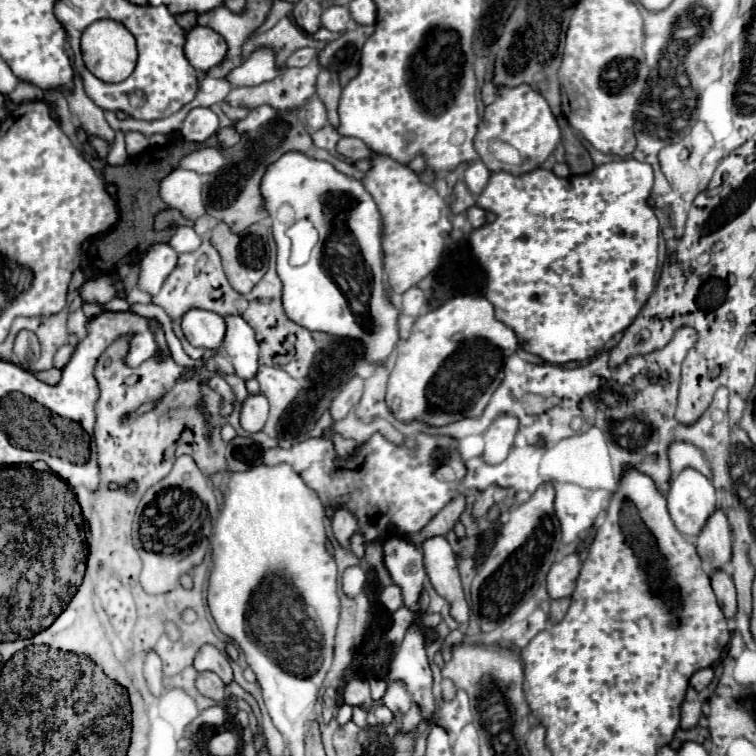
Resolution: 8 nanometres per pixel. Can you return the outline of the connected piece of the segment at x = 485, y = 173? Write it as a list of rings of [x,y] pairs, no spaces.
[[[481,161],[471,163],[465,171],[465,183],[473,195],[479,195],[485,189],[489,177],[491,177],[491,171]]]

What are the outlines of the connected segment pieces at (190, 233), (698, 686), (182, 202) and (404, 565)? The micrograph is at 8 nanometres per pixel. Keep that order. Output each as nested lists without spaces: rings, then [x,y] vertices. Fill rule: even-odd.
[[[177,227],[175,235],[171,237],[169,245],[177,253],[191,253],[201,245],[201,237],[193,231],[193,227]]]
[[[707,667],[707,669],[701,669],[701,671],[697,671],[697,673],[693,675],[691,687],[693,687],[695,691],[701,691],[701,689],[705,689],[711,681],[713,681],[713,669]]]
[[[175,169],[161,181],[161,199],[181,211],[181,215],[189,221],[205,215],[203,199],[201,199],[201,177],[195,171]]]
[[[391,537],[383,545],[385,551],[385,567],[389,569],[393,583],[403,591],[405,607],[417,611],[419,609],[419,593],[423,589],[425,567],[423,553],[413,543],[405,543],[405,537]]]

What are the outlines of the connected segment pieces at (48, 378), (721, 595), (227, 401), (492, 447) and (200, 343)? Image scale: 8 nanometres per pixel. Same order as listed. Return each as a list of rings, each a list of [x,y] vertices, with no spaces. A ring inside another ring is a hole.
[[[53,367],[53,368],[51,368],[50,370],[47,370],[47,371],[35,373],[35,376],[39,380],[41,380],[41,381],[43,381],[47,384],[55,385],[60,381],[61,373],[62,373],[61,370]]]
[[[721,569],[721,571],[715,571],[713,577],[711,577],[711,583],[713,583],[713,591],[717,595],[717,601],[725,613],[727,619],[733,619],[735,613],[737,613],[737,599],[735,599],[735,585],[733,585],[733,579]]]
[[[217,375],[217,381],[209,381],[209,387],[215,389],[222,397],[221,417],[229,417],[231,411],[233,411],[233,401],[235,401],[233,389],[231,389],[228,383],[225,383],[225,379],[219,377],[219,375]]]
[[[501,415],[483,433],[483,439],[485,439],[483,459],[485,459],[485,463],[495,465],[495,463],[501,463],[509,455],[509,451],[513,447],[515,433],[517,433],[517,427],[519,427],[519,421],[513,415]]]
[[[189,311],[181,321],[187,341],[195,347],[217,351],[225,337],[225,319],[211,311]]]

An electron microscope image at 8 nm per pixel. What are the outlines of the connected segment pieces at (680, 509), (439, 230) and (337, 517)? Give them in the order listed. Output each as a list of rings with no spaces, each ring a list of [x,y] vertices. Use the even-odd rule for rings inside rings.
[[[685,469],[671,481],[667,507],[675,527],[681,533],[699,535],[707,519],[717,509],[715,487],[699,471]]]
[[[379,155],[373,157],[373,167],[367,171],[363,185],[375,199],[383,217],[383,263],[389,283],[395,293],[403,293],[427,277],[441,259],[445,249],[445,239],[451,231],[449,207],[439,193],[421,183],[417,175],[403,163]]]
[[[337,509],[333,515],[333,535],[339,541],[341,547],[349,547],[351,535],[357,531],[357,521],[353,519],[353,515],[345,509]]]

